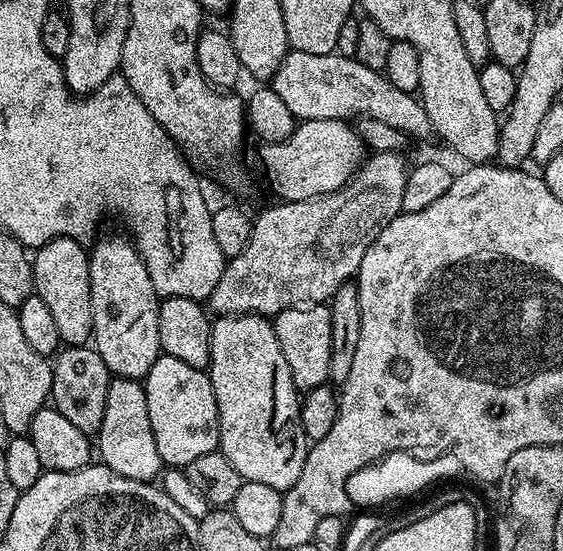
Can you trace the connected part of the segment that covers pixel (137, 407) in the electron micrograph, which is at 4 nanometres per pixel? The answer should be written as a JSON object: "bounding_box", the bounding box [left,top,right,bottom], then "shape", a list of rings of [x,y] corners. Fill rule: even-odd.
{"bounding_box":[98,379,162,482],"shape":[[[112,379],[106,394],[106,414],[102,414],[98,439],[99,459],[105,468],[114,470],[114,474],[149,482],[161,475],[162,461],[158,446],[154,446],[154,430],[150,430],[150,410],[146,410],[146,394],[141,381]]]}

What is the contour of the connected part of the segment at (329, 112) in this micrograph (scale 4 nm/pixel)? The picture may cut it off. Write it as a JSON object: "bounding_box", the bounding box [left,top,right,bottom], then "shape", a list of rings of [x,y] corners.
{"bounding_box":[270,50,434,138],"shape":[[[289,50],[270,78],[270,87],[281,95],[290,114],[294,114],[300,122],[323,116],[344,118],[347,112],[364,112],[360,114],[371,120],[386,122],[410,138],[431,137],[434,132],[423,103],[413,93],[394,86],[383,71],[366,66],[355,56],[342,56],[337,51],[308,54]]]}

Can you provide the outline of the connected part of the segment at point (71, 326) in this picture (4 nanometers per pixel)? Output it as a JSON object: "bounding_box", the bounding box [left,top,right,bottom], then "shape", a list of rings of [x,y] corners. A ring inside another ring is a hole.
{"bounding_box":[31,236,92,346],"shape":[[[65,236],[46,242],[41,248],[35,249],[31,257],[32,287],[34,294],[46,302],[51,311],[54,323],[58,326],[61,341],[68,346],[84,346],[92,339],[92,307],[90,306],[90,266],[88,265],[89,249],[81,241],[71,240]]]}

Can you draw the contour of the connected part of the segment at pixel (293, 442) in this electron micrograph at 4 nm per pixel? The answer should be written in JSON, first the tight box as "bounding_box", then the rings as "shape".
{"bounding_box":[206,314,310,494],"shape":[[[245,314],[242,316],[217,315],[212,320],[212,341],[210,342],[210,362],[206,369],[214,386],[214,398],[218,406],[220,423],[220,446],[226,458],[238,470],[241,481],[262,482],[274,486],[282,494],[288,491],[302,474],[302,466],[308,457],[310,441],[302,430],[300,417],[301,393],[294,386],[286,354],[278,346],[278,338],[273,321],[266,316]]]}

